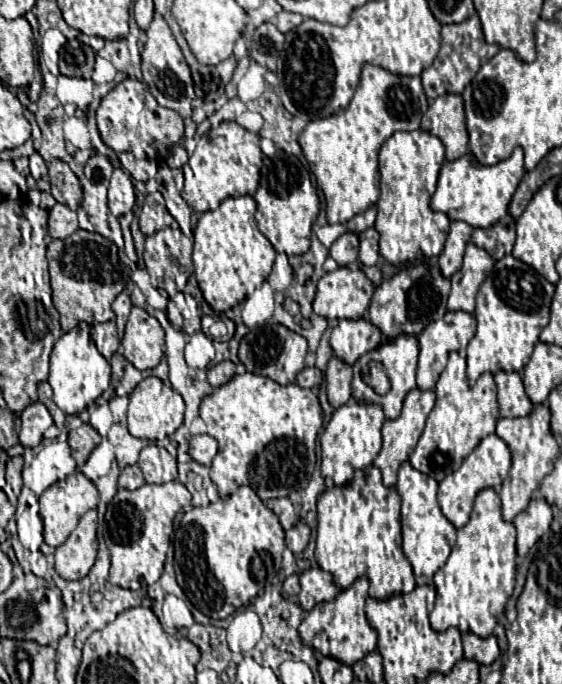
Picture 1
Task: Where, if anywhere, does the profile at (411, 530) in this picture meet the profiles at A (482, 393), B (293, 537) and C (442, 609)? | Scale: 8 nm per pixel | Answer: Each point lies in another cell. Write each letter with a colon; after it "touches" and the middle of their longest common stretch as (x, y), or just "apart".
A: touches (422, 472)
B: apart
C: touches (448, 555)

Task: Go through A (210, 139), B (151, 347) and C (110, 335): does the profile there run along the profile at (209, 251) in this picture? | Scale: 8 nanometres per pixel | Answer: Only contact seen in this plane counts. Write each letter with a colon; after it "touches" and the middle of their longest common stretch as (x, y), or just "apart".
A: touches (224, 199)
B: apart
C: apart

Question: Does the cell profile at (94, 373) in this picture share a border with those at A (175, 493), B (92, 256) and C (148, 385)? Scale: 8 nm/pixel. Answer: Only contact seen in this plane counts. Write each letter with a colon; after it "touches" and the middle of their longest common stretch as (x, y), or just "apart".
A: apart
B: touches (77, 324)
C: apart

